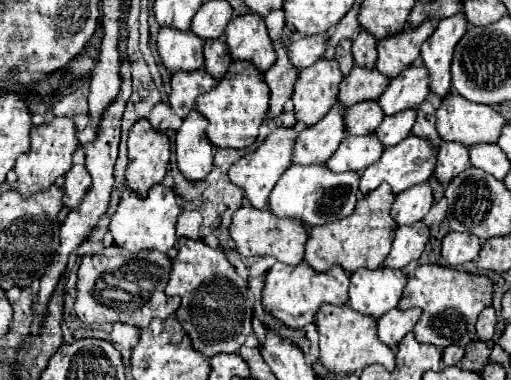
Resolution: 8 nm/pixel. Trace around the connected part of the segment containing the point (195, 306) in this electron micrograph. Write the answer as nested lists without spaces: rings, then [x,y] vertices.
[[[180,238],[178,240],[180,250],[178,256],[172,260],[172,272],[170,280],[166,286],[168,296],[180,296],[180,308],[176,314],[176,320],[182,324],[184,332],[190,336],[196,352],[202,352],[202,356],[216,356],[216,354],[232,354],[238,352],[240,346],[244,344],[246,336],[252,332],[250,320],[252,320],[252,308],[250,308],[250,294],[248,294],[248,284],[238,276],[234,266],[228,262],[226,252],[220,248],[208,248],[202,240],[190,240],[190,238]]]

